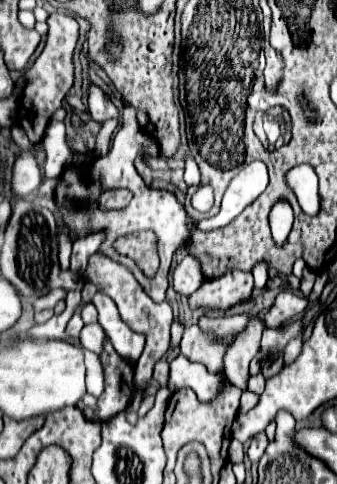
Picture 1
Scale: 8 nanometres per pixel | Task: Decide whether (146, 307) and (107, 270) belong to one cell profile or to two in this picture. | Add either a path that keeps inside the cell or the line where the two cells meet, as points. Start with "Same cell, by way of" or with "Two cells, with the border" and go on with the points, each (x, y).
Same cell, by way of (130, 300)

